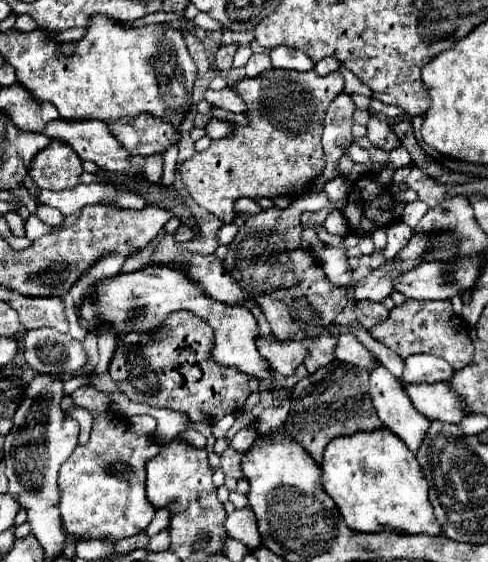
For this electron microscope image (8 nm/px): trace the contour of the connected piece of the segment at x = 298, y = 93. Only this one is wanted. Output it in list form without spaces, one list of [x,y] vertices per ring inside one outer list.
[[[272,70],[260,78],[246,78],[236,88],[238,88],[238,94],[248,102],[250,126],[246,128],[236,126],[236,132],[232,136],[222,140],[212,140],[208,150],[194,152],[192,158],[178,168],[178,176],[188,186],[190,196],[196,200],[196,204],[216,214],[224,224],[232,224],[236,216],[234,202],[238,198],[254,198],[254,200],[276,198],[276,196],[298,198],[322,174],[326,166],[324,150],[320,144],[322,122],[330,102],[340,92],[344,92],[344,78],[338,70],[326,76],[318,76],[316,72]]]

